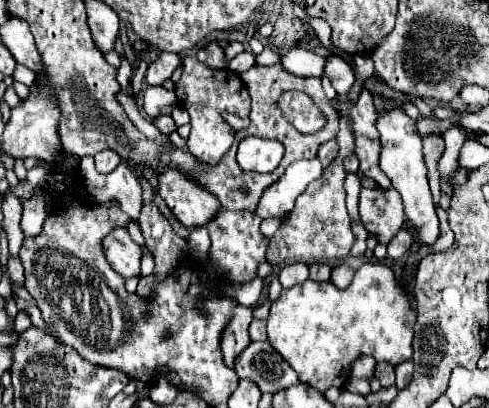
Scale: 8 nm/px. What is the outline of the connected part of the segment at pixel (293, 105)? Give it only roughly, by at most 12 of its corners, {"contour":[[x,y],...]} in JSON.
{"contour":[[286,91],[280,107],[300,133],[326,123],[302,91]]}

